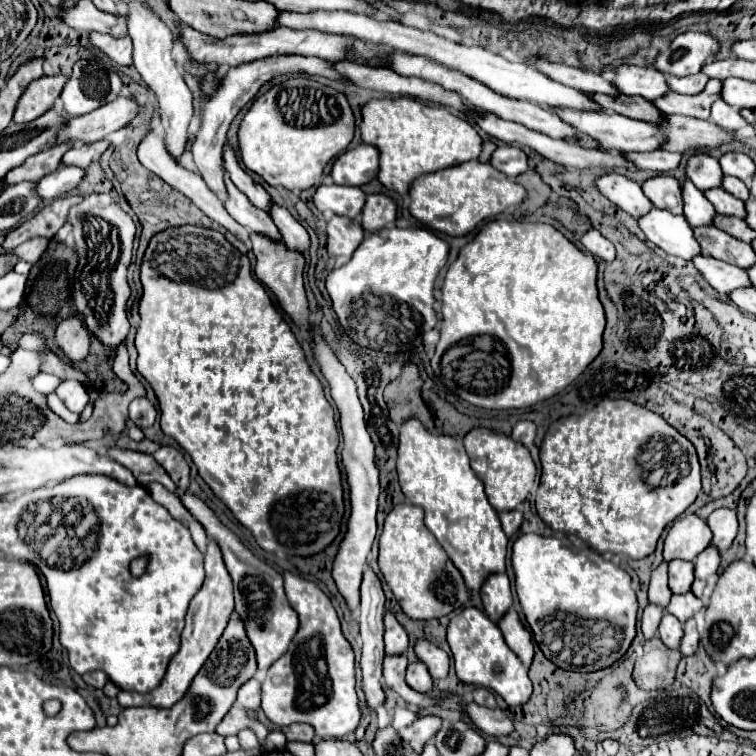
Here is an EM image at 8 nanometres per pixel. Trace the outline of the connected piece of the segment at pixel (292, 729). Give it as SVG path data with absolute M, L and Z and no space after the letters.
M293 723L293 725L287 725L283 727L283 733L287 737L287 741L303 741L303 743L311 743L313 739L313 729L305 723Z

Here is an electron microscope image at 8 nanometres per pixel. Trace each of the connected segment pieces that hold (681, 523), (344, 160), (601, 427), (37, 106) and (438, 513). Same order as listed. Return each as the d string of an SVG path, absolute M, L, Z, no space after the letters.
M687 515L677 521L673 521L665 545L663 545L663 561L683 559L683 561L695 561L695 557L711 543L711 533L705 523L705 519L699 519L697 515Z
M361 143L355 149L345 151L337 157L331 167L331 177L339 185L361 187L377 177L379 171L379 151L373 145Z
M605 399L587 415L569 415L553 421L541 443L543 471L535 497L539 517L553 531L577 535L599 553L623 553L631 559L643 559L651 555L665 525L679 517L695 501L701 489L701 473L697 465L691 465L689 475L681 479L681 483L665 487L665 491L653 491L653 487L645 487L645 483L641 483L641 477L635 475L635 457L649 435L679 435L679 431L671 427L661 415L629 399Z
M63 75L41 77L37 81L31 81L17 103L13 121L15 123L29 123L29 121L37 119L39 115L43 115L55 103L55 99L61 95L65 81L67 79Z
M409 417L399 427L397 475L403 495L425 511L425 525L447 551L455 567L465 577L467 587L479 591L489 573L505 571L507 537L497 511L487 503L483 483L469 465L469 457L459 439L427 431L419 419Z

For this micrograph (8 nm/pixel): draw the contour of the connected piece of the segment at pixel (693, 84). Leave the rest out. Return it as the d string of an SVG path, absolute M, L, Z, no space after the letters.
M695 73L695 75L689 75L689 77L675 77L675 75L667 75L665 77L667 85L671 91L675 93L685 93L685 95L695 95L695 93L701 93L705 83L709 81L707 75L701 75L701 73Z

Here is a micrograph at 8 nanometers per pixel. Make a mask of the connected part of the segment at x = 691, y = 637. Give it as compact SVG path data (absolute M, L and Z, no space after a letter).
M687 619L687 623L685 623L685 635L683 635L679 651L683 655L695 655L697 647L699 647L699 631L695 627L695 619Z

